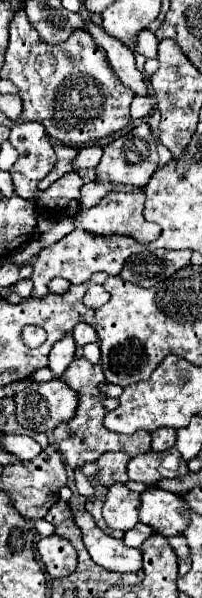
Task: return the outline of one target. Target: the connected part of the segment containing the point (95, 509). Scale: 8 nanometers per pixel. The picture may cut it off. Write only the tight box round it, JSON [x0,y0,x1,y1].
[86,501,124,539]

